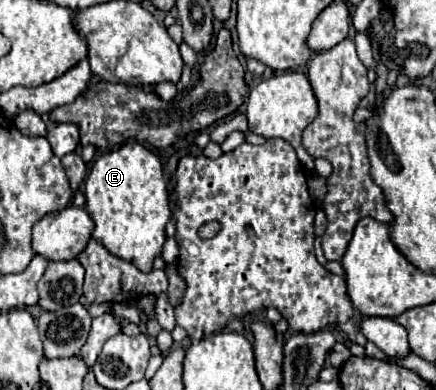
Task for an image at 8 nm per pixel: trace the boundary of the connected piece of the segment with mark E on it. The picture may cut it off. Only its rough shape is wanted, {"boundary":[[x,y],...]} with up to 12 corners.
{"boundary":[[138,141],[84,183],[92,237],[150,273],[172,217],[160,159]]}

